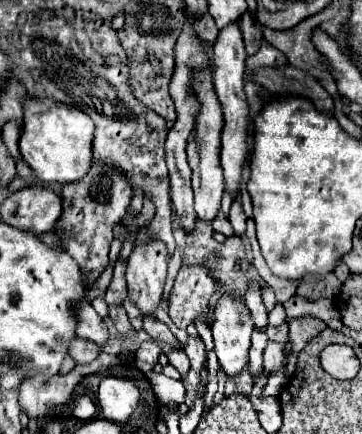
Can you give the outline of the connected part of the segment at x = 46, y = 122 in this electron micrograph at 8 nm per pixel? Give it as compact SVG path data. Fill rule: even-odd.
M27 99L23 103L23 135L19 139L19 149L23 161L33 169L39 181L45 183L75 183L81 181L93 163L93 137L95 123L87 113L67 103L57 103L51 99Z

